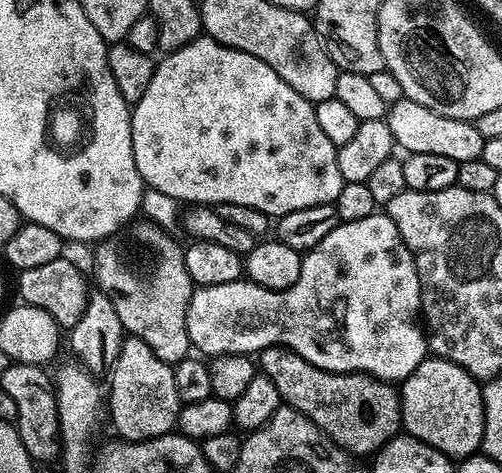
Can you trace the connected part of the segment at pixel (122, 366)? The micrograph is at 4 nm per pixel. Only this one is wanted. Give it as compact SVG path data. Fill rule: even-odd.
M126 338L121 344L117 358L112 360L113 385L111 393L107 395L107 409L113 413L113 423L122 436L122 440L131 443L141 443L144 439L154 439L160 435L170 434L178 426L178 415L182 409L181 398L175 389L173 367L168 363L159 361L155 353L142 341L142 339Z

